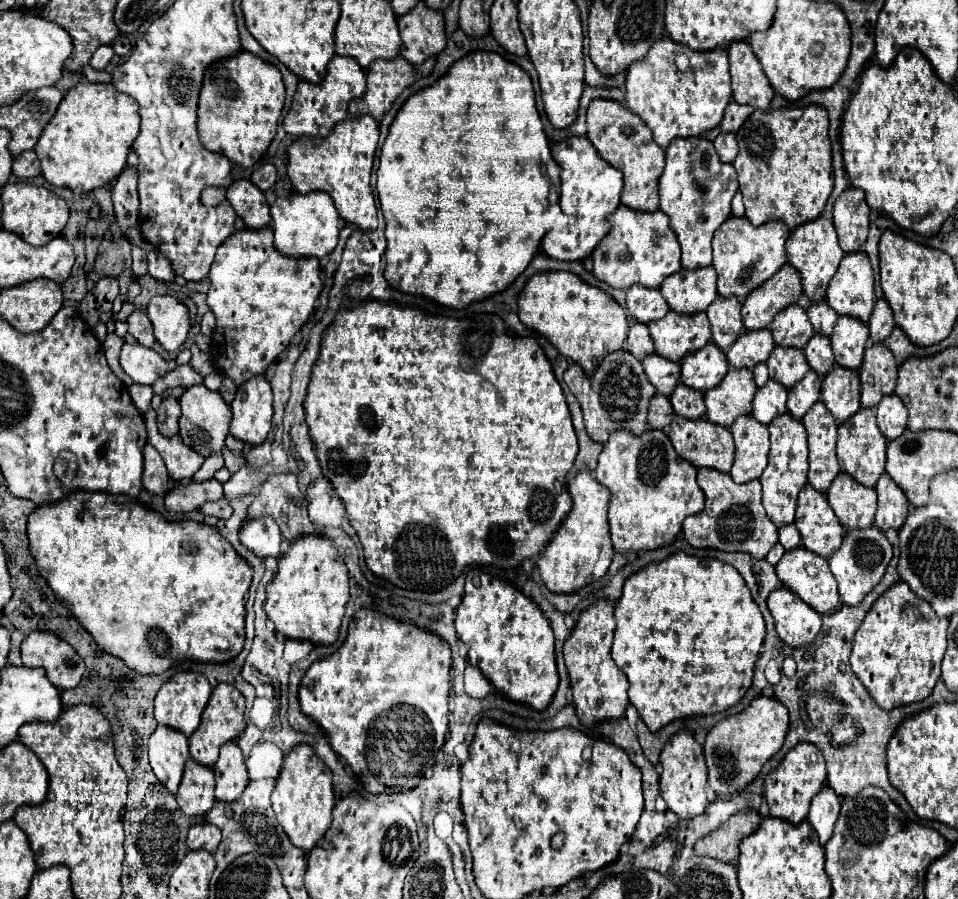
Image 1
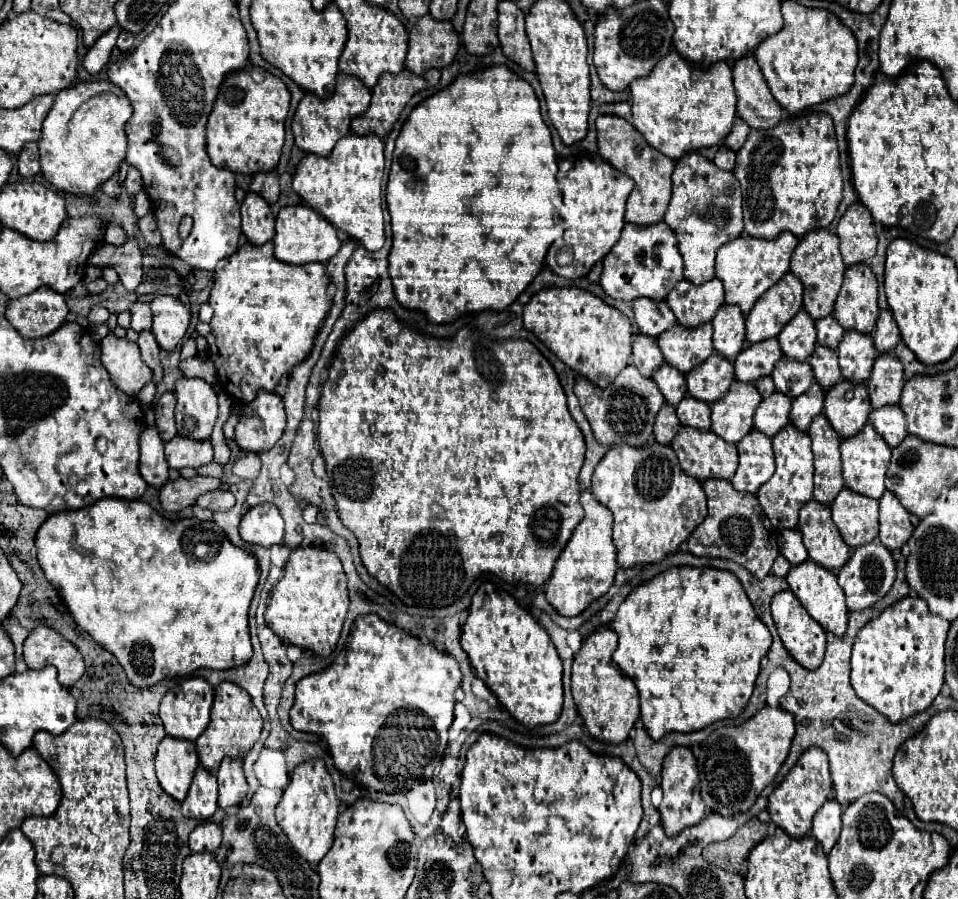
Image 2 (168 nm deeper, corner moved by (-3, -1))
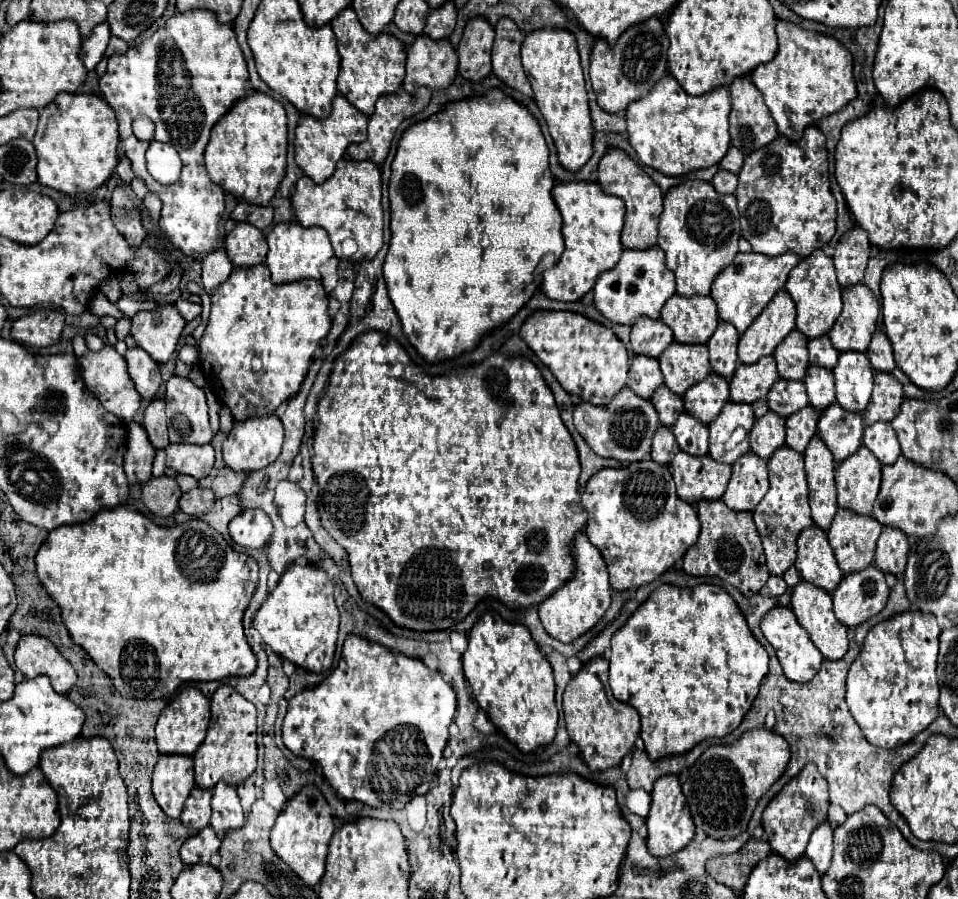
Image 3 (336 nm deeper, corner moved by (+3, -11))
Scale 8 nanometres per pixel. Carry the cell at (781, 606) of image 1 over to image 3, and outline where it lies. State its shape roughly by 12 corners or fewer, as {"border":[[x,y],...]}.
{"border":[[773,607],[761,631],[787,679],[817,675],[823,655],[791,607]]}

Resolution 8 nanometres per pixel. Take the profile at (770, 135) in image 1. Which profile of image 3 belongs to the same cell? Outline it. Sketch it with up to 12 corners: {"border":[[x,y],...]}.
{"border":[[825,135],[753,151],[735,191],[755,253],[835,235]]}

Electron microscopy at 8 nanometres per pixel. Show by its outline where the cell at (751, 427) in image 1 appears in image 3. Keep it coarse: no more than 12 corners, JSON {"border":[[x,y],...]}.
{"border":[[745,453],[733,463],[723,501],[753,511],[769,489],[767,461]]}

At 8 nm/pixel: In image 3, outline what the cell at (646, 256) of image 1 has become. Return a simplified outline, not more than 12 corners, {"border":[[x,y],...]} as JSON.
{"border":[[657,245],[623,249],[597,279],[595,307],[615,323],[659,319],[675,295]]}

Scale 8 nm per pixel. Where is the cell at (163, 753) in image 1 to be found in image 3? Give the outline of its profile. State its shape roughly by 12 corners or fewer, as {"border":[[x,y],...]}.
{"border":[[159,755],[153,795],[179,819],[193,781],[191,755]]}

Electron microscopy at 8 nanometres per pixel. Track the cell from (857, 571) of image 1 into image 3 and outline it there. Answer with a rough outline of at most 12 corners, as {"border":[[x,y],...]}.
{"border":[[871,565],[841,579],[833,613],[857,627],[885,607],[885,573]]}

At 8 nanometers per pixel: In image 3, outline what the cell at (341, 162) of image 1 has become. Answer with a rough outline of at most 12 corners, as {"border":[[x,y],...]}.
{"border":[[343,157],[325,183],[291,195],[303,227],[335,257],[369,261],[383,245],[381,173]]}

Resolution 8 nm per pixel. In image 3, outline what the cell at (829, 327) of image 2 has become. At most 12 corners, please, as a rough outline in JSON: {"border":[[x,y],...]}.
{"border":[[827,335],[809,341],[811,365],[833,369],[839,351]]}

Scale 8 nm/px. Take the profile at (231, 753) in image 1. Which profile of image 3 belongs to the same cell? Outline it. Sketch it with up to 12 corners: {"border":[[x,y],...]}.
{"border":[[213,787],[211,827],[231,831],[245,825],[235,787]]}

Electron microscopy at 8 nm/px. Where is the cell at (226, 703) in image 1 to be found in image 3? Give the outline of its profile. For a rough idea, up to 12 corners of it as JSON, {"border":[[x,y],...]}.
{"border":[[229,685],[211,697],[195,783],[241,785],[257,765],[255,705]]}

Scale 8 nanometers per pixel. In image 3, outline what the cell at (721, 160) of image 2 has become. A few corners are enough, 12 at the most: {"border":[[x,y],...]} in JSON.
{"border":[[719,169],[711,183],[719,193],[735,193],[737,175]]}

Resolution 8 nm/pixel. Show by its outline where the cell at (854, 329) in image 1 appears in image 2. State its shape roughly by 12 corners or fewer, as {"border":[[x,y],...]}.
{"border":[[845,333],[841,375],[853,385],[871,377],[877,349],[867,333]]}

